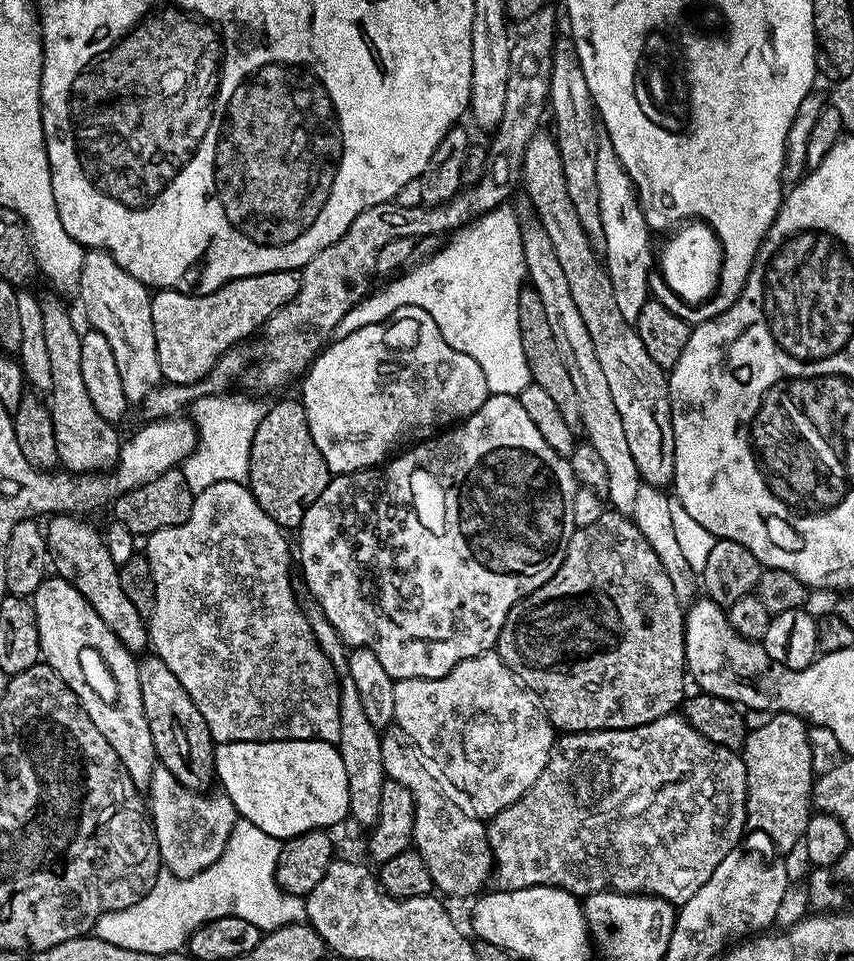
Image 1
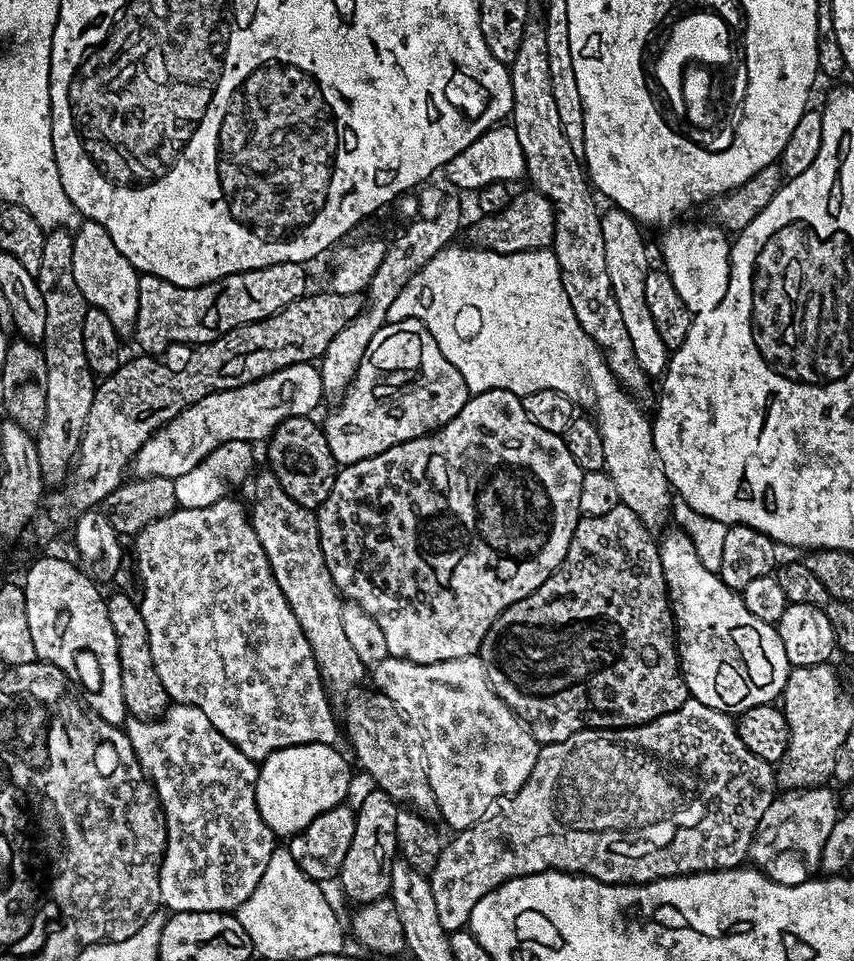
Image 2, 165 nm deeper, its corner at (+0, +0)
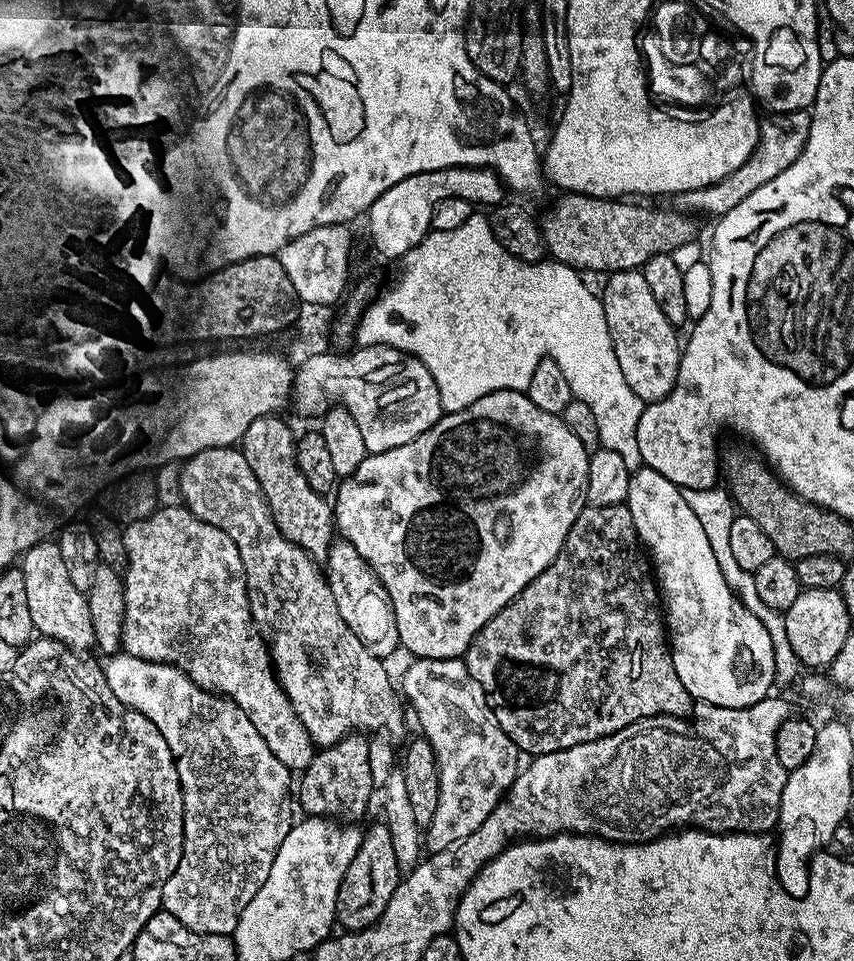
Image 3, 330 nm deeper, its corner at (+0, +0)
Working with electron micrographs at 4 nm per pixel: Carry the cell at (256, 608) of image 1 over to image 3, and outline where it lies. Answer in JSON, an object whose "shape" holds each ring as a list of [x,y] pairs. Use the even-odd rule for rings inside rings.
{"shape":[[[183,506],[161,507],[150,518],[131,521],[123,529],[123,535],[126,558],[128,559],[128,564],[122,573],[124,577],[124,594],[126,596],[124,635],[122,637],[123,651],[128,652],[131,656],[137,656],[150,662],[169,664],[178,670],[182,670],[200,688],[226,696],[229,700],[234,701],[244,711],[246,718],[250,718],[250,722],[254,722],[254,730],[258,730],[258,734],[262,734],[262,742],[266,742],[266,746],[270,746],[270,754],[274,754],[274,758],[278,758],[278,762],[282,762],[282,766],[286,766],[293,773],[299,774],[303,772],[306,766],[310,766],[310,762],[313,756],[316,755],[318,748],[317,745],[313,744],[306,726],[302,726],[302,722],[298,718],[290,698],[285,694],[284,687],[281,686],[277,673],[272,667],[269,645],[266,643],[265,637],[258,631],[253,621],[252,613],[248,610],[248,583],[244,577],[242,554],[238,550],[238,546],[234,546],[234,538],[230,538],[230,534],[218,530],[218,526],[210,526],[206,522],[202,522],[195,514]]]}

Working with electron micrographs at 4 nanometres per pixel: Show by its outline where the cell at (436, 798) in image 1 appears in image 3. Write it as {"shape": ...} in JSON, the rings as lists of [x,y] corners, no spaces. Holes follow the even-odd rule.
{"shape":[[[236,446],[202,450],[197,456],[192,457],[183,465],[179,478],[183,507],[195,514],[202,522],[206,522],[210,526],[218,526],[218,530],[222,530],[226,534],[230,534],[230,538],[234,538],[234,546],[238,546],[238,550],[242,554],[244,577],[248,583],[248,610],[252,613],[257,629],[270,641],[272,667],[278,673],[280,684],[284,687],[285,694],[290,698],[302,726],[306,726],[313,744],[320,748],[328,748],[332,744],[338,743],[348,733],[354,731],[361,734],[380,734],[383,732],[393,734],[392,732],[398,731],[404,724],[405,709],[402,707],[402,700],[397,689],[396,692],[392,689],[392,680],[388,677],[387,670],[384,669],[385,661],[379,656],[370,654],[370,650],[366,650],[366,646],[362,646],[362,642],[358,642],[358,634],[354,634],[354,630],[350,630],[350,626],[346,626],[346,622],[342,622],[342,614],[338,614],[338,606],[334,603],[334,594],[330,590],[327,575],[322,571],[321,565],[313,560],[311,556],[306,555],[297,544],[287,540],[282,534],[282,530],[278,530],[272,512],[268,509],[262,486],[258,486],[258,478],[254,478],[254,470],[250,470],[250,462],[246,462],[243,451]]]}

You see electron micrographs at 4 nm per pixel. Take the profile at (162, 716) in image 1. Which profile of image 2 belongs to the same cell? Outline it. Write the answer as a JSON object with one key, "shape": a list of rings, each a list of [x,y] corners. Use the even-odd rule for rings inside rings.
{"shape":[[[113,591],[113,596],[107,597],[108,613],[110,614],[110,626],[114,626],[114,634],[118,642],[118,662],[122,670],[122,698],[126,702],[129,713],[137,721],[147,722],[164,715],[170,707],[170,701],[166,690],[162,686],[162,678],[158,678],[158,670],[154,670],[154,657],[150,655],[150,634],[146,630],[146,618],[142,618],[142,610],[139,603],[127,592]]]}

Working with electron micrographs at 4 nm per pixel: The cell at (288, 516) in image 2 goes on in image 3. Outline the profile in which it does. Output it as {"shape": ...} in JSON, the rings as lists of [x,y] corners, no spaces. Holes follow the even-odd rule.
{"shape":[[[273,414],[250,422],[250,430],[242,441],[242,451],[246,462],[250,462],[250,470],[254,470],[254,478],[258,478],[258,486],[262,486],[278,530],[282,530],[287,540],[297,544],[313,560],[324,562],[334,539],[334,508],[314,490],[308,476],[300,469],[297,433],[292,433],[291,426],[280,418]]]}

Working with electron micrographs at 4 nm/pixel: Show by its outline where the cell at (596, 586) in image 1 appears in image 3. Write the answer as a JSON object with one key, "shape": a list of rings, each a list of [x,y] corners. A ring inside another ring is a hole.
{"shape":[[[627,503],[601,508],[584,507],[574,526],[570,526],[570,534],[566,534],[566,542],[562,550],[558,550],[554,562],[550,562],[550,566],[546,566],[538,578],[531,580],[502,611],[494,614],[494,618],[490,618],[490,622],[486,622],[486,626],[482,626],[479,634],[472,639],[466,653],[466,663],[474,682],[490,701],[498,727],[516,743],[521,753],[532,758],[609,736],[651,716],[684,718],[694,708],[692,696],[678,679],[678,670],[674,670],[670,641],[666,635],[666,620],[662,615],[662,596],[654,579],[653,565],[640,543],[640,535],[636,532]]]}

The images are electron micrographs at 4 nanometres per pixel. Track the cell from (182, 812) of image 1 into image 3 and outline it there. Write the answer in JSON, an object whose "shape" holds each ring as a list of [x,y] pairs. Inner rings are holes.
{"shape":[[[123,650],[117,652],[115,656],[107,657],[103,661],[102,667],[104,681],[110,686],[114,698],[118,698],[118,702],[125,708],[133,708],[135,712],[141,712],[146,718],[150,718],[150,722],[154,722],[154,726],[158,726],[162,738],[166,738],[166,746],[170,746],[172,757],[176,759],[176,769],[184,799],[184,853],[174,874],[170,874],[170,878],[164,883],[163,911],[174,914],[174,918],[178,918],[178,922],[182,922],[182,926],[195,932],[218,934],[219,936],[235,933],[242,910],[246,910],[250,898],[254,898],[254,894],[258,894],[262,882],[266,882],[266,874],[270,874],[270,866],[274,866],[274,854],[278,854],[278,846],[282,846],[282,838],[286,838],[286,834],[292,829],[294,804],[293,801],[292,804],[288,801],[290,770],[286,766],[282,766],[282,762],[278,762],[278,758],[274,758],[274,754],[270,754],[270,746],[266,746],[266,742],[262,742],[262,734],[258,734],[258,730],[254,730],[254,722],[250,722],[250,718],[246,718],[244,711],[234,701],[229,700],[226,696],[200,688],[182,670],[169,664],[159,664],[131,656]]]}

